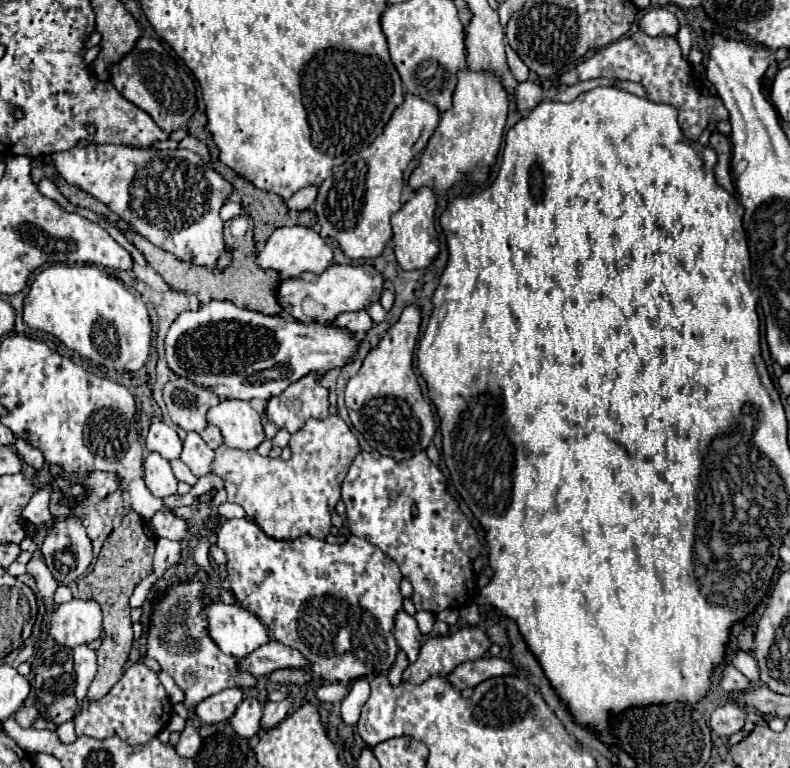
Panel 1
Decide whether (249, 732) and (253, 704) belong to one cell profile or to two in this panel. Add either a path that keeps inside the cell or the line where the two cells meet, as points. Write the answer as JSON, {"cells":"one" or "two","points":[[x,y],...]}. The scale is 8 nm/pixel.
{"cells":"one","points":[[252,719]]}

